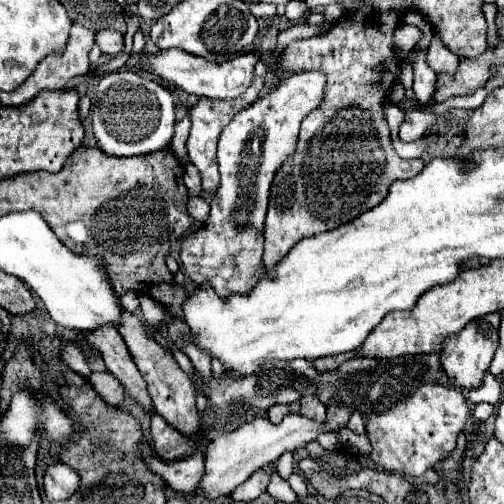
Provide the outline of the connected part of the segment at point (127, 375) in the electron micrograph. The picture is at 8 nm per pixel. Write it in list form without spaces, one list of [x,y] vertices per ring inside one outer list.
[[[103,326],[99,330],[95,330],[93,334],[83,334],[87,344],[97,348],[103,354],[105,366],[109,368],[109,372],[125,386],[125,390],[129,392],[129,396],[149,414],[153,414],[153,406],[151,406],[151,396],[147,394],[147,384],[143,382],[143,376],[139,374],[127,346],[125,340],[121,338],[121,334],[111,328],[111,326]]]

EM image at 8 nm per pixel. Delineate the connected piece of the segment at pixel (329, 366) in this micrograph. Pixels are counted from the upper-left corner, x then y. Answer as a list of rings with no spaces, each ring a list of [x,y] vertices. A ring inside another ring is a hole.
[[[351,352],[351,354],[335,354],[331,358],[317,358],[315,362],[311,362],[311,366],[315,366],[315,370],[337,370],[345,360],[351,360],[355,356],[357,356],[357,352]]]

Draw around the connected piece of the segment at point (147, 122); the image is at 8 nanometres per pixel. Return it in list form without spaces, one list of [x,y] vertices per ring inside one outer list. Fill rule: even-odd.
[[[127,70],[101,78],[93,96],[91,118],[99,148],[111,156],[141,156],[165,150],[175,134],[175,106],[169,90]]]

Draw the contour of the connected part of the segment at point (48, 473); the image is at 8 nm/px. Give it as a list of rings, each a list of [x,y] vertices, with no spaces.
[[[61,462],[47,466],[43,478],[43,490],[49,500],[67,500],[77,490],[77,486],[79,486],[79,474],[73,468],[63,466]]]

